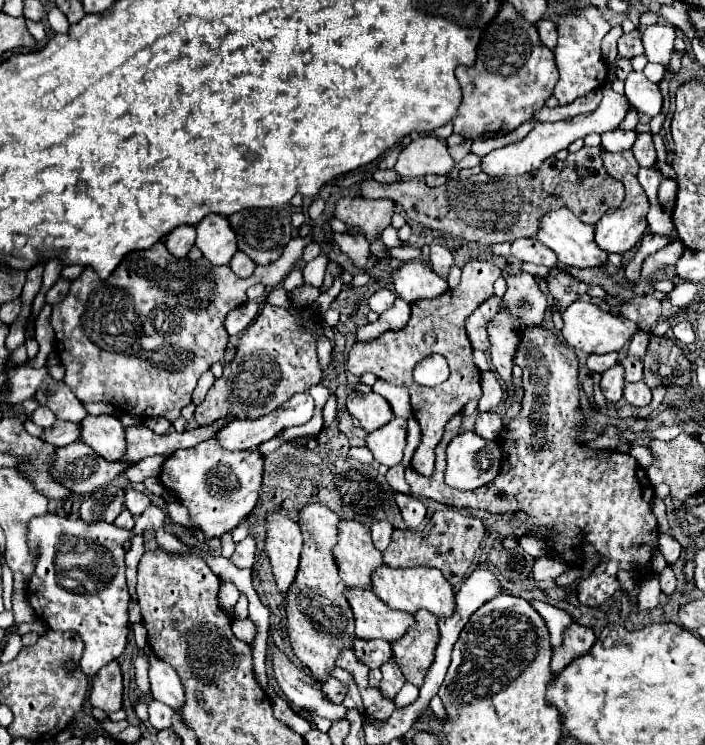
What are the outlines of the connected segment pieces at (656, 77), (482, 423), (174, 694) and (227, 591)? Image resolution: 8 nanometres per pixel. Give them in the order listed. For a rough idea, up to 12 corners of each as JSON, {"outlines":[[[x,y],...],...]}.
{"outlines":[[[648,63],[644,67],[644,75],[659,83],[665,72],[665,66]],[[478,413],[476,433],[496,439],[502,429],[498,413]],[[152,655],[150,687],[156,701],[174,711],[184,707],[178,673]],[[222,581],[220,605],[232,615],[240,591],[230,581]]]}

